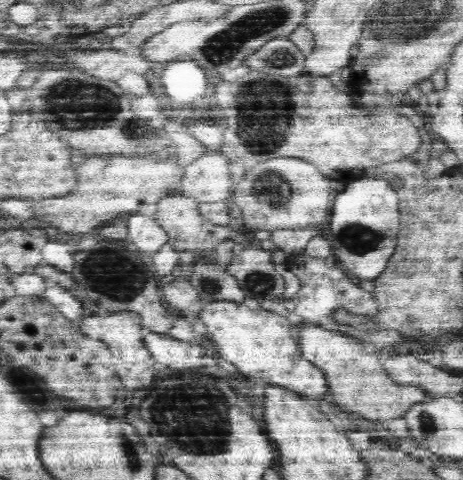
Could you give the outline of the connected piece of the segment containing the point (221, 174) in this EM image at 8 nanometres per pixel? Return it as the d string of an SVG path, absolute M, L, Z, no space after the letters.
M206 150L202 156L182 166L175 187L178 195L191 198L198 205L226 201L234 188L225 160L219 151L212 150Z

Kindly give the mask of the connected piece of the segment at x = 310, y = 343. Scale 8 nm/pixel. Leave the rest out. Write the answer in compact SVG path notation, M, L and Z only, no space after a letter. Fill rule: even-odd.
M306 324L299 329L300 356L311 362L326 380L326 388L332 394L332 404L348 416L368 422L382 422L388 418L404 416L414 404L426 400L422 390L394 386L382 366L388 359L368 342L354 342L354 338L328 331L320 326ZM364 378L364 380L362 380Z

